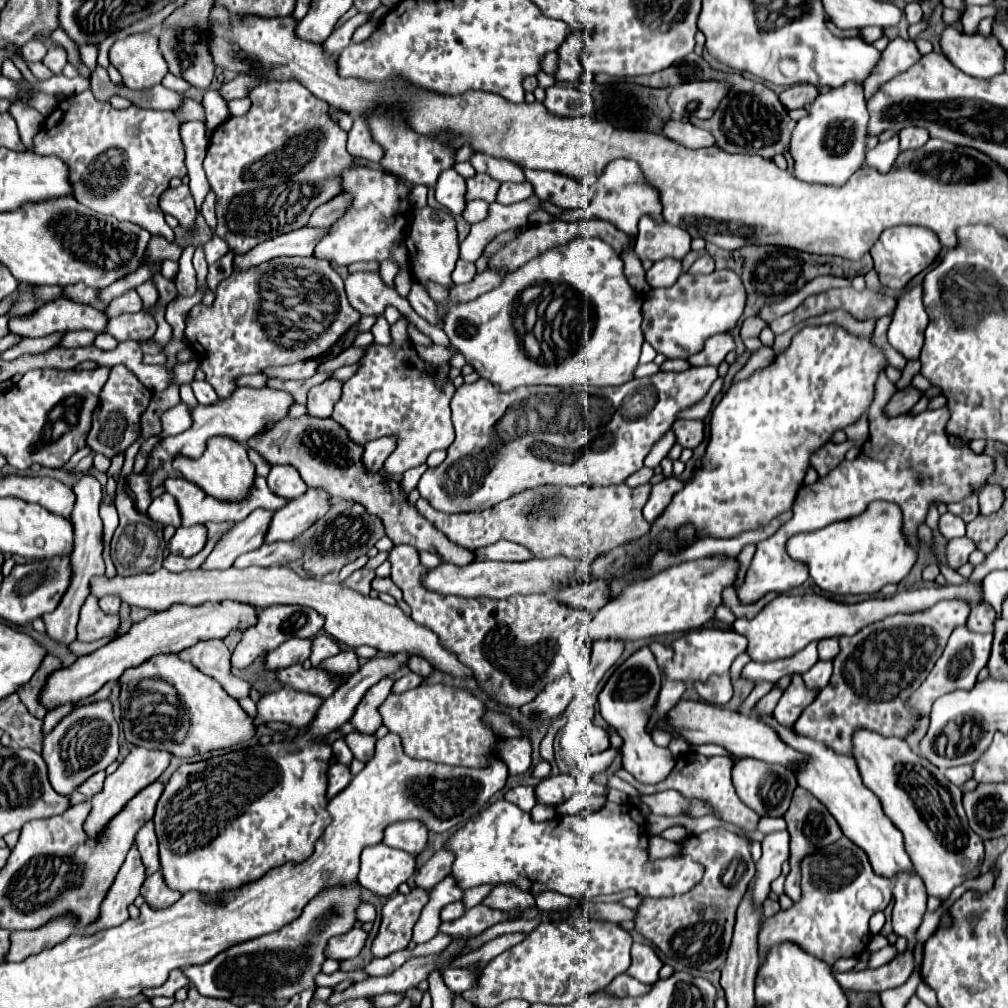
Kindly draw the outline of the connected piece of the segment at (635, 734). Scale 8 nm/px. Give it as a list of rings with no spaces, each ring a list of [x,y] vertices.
[[[644,646],[614,670],[614,674],[610,676],[610,680],[606,682],[606,686],[602,688],[602,692],[598,696],[602,718],[610,726],[614,726],[616,732],[624,740],[624,744],[622,744],[624,768],[644,784],[656,784],[662,778],[666,778],[666,774],[670,774],[670,770],[674,768],[674,762],[676,762],[676,758],[672,756],[670,750],[656,746],[652,742],[650,734],[646,734],[646,724],[648,724],[650,712],[658,700],[660,682],[662,682],[662,672],[654,660],[652,650],[648,646]]]

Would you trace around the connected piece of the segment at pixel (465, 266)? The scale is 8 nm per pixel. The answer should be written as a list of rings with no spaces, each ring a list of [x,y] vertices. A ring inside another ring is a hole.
[[[458,260],[456,262],[456,270],[452,272],[454,284],[466,284],[474,276],[476,276],[476,264],[474,262],[466,262],[466,260]]]

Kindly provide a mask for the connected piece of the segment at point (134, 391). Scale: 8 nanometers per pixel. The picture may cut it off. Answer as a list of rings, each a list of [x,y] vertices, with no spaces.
[[[122,364],[112,366],[108,382],[104,384],[104,388],[98,396],[98,406],[92,414],[92,428],[88,432],[86,444],[94,452],[102,452],[108,458],[112,458],[120,450],[126,450],[140,434],[140,424],[138,424],[140,414],[146,410],[150,398],[152,398],[152,392],[146,390],[146,386],[142,386],[142,382],[138,380],[138,376],[132,370],[128,370]]]

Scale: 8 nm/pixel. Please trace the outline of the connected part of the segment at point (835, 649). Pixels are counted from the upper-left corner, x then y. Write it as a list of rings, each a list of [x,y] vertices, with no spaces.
[[[826,638],[826,640],[818,642],[820,660],[832,660],[832,658],[836,658],[838,652],[840,652],[840,646],[838,646],[836,638]]]

